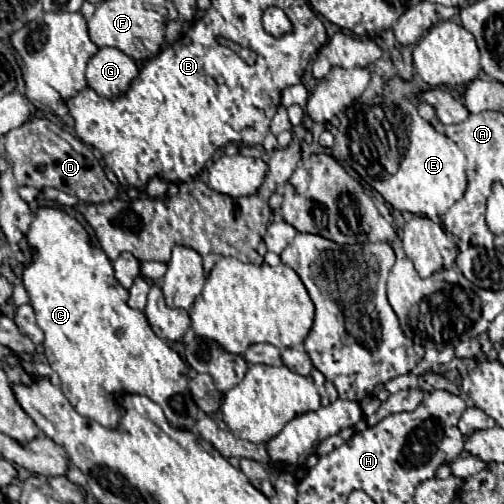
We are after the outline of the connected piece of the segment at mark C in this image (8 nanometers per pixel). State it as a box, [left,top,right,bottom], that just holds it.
[23,206,201,430]

